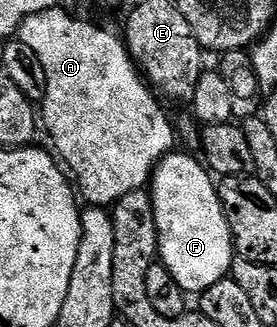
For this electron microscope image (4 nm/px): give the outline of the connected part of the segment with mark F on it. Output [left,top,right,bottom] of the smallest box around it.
[151,150,235,294]

